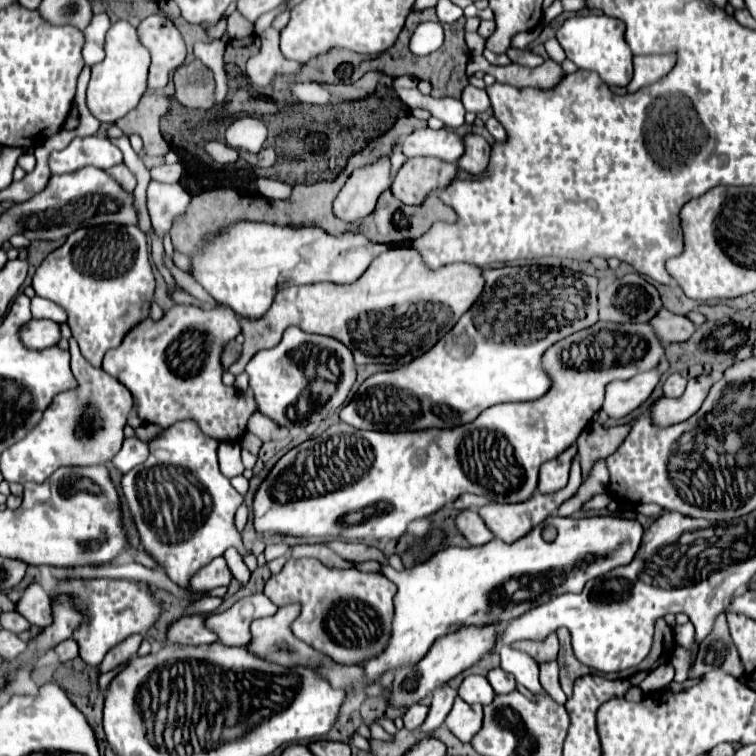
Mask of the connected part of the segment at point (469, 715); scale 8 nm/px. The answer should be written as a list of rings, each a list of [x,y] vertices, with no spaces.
[[[455,697],[453,709],[449,711],[445,725],[457,739],[461,739],[463,743],[469,743],[473,733],[481,729],[481,721],[483,721],[481,705],[469,705],[461,697]]]

